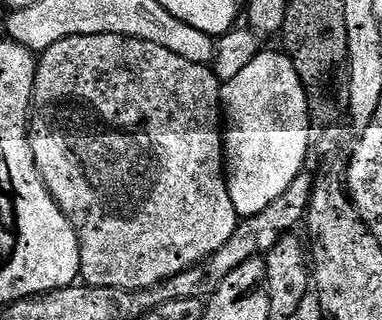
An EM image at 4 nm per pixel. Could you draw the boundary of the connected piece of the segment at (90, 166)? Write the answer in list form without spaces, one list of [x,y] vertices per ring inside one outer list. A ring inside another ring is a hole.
[[[75,35],[66,37],[66,41],[58,41],[50,45],[50,49],[46,49],[37,58],[28,125],[28,144],[34,153],[34,161],[38,165],[38,173],[46,189],[76,231],[80,242],[80,279],[87,286],[131,291],[150,289],[190,269],[195,263],[200,263],[218,249],[222,249],[226,241],[230,241],[238,216],[234,209],[234,201],[230,201],[228,192],[224,166],[224,136],[221,127],[222,83],[217,79],[216,72],[211,66],[203,63],[186,61],[186,57],[178,57],[178,53],[170,53],[170,49],[162,49],[162,45],[154,45],[150,41],[125,35]]]

